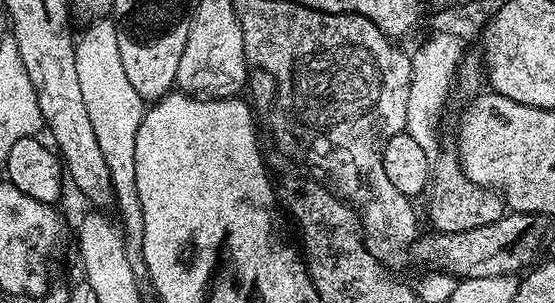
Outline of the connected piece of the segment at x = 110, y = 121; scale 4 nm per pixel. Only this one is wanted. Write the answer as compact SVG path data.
M105 16L92 26L84 35L79 35L76 42L76 63L78 64L78 85L82 88L82 101L86 104L86 113L90 115L90 124L94 124L94 136L98 136L98 148L102 148L102 156L106 156L106 168L110 168L112 192L115 209L120 209L119 221L122 223L126 261L130 263L137 282L149 281L148 269L144 263L144 221L142 220L142 204L138 200L138 184L134 180L134 144L138 136L140 122L144 118L146 103L134 92L130 80L126 80L126 71L122 69L122 56L118 56L118 26L111 17Z

